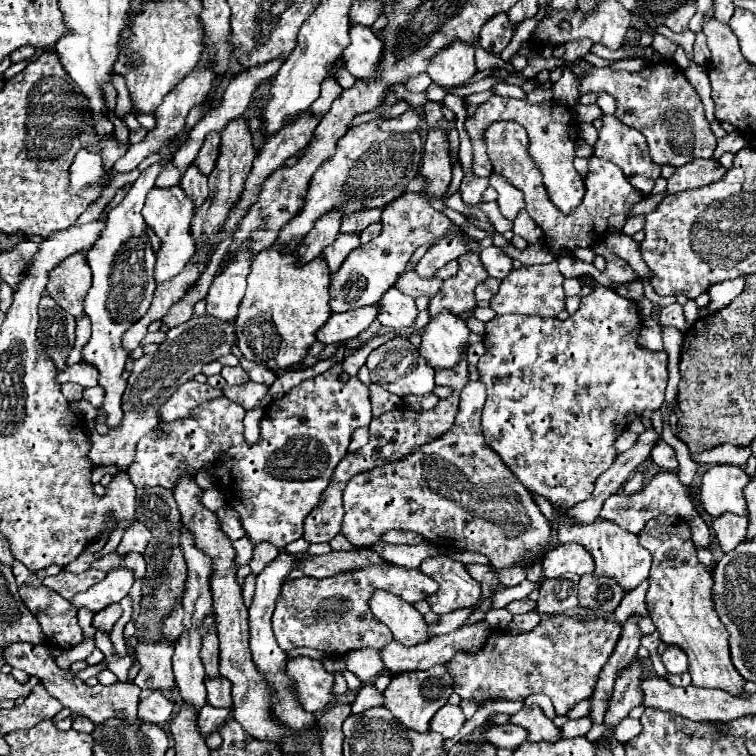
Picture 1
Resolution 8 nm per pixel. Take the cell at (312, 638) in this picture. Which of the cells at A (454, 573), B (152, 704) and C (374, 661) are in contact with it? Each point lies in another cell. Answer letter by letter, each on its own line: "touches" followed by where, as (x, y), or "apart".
A: touches (431, 579)
B: apart
C: touches (360, 648)

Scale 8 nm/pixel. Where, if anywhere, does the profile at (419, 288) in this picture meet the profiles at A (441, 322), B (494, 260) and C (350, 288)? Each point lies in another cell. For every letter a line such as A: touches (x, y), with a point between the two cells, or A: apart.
A: apart
B: apart
C: touches (399, 276)

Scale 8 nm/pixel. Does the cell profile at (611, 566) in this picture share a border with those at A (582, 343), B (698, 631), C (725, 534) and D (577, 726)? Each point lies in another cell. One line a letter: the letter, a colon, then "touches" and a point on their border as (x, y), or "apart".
A: touches (560, 507)
B: touches (649, 553)
C: apart
D: apart

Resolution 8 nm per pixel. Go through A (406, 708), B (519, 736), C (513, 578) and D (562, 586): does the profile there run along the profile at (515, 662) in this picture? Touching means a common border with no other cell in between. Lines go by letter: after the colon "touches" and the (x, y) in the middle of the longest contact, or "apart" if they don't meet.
A: touches (450, 677)
B: apart
C: apart
D: touches (552, 614)

